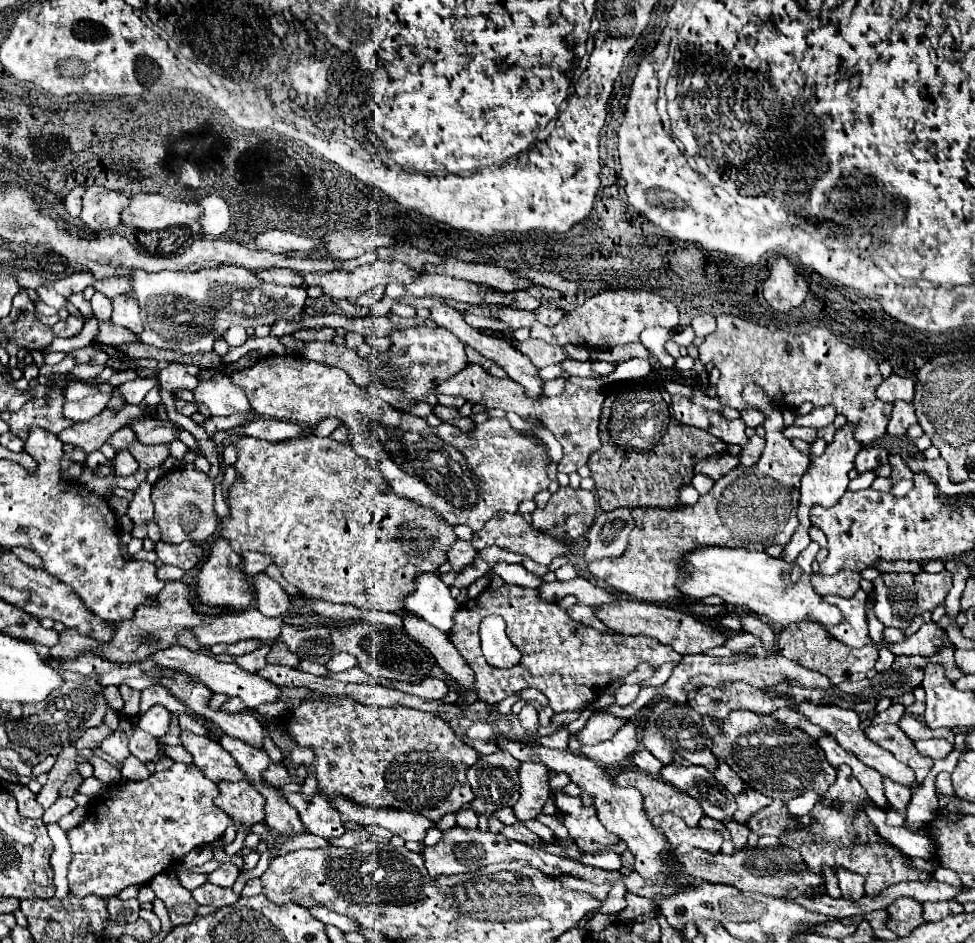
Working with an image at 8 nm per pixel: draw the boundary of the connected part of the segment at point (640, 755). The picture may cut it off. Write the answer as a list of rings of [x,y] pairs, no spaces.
[[[638,750],[636,754],[634,754],[634,764],[640,768],[640,770],[644,770],[644,772],[648,772],[648,774],[652,774],[652,776],[656,776],[660,770],[662,770],[662,762],[658,762],[654,756],[650,756],[650,752],[646,752],[646,750]]]

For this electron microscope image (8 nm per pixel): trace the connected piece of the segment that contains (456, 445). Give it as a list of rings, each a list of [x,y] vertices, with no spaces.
[[[294,354],[268,356],[246,370],[232,372],[232,380],[234,384],[244,388],[252,410],[260,416],[304,422],[308,426],[318,424],[326,416],[340,418],[350,428],[348,440],[354,452],[364,458],[368,466],[378,468],[398,496],[442,512],[444,520],[452,526],[470,526],[472,516],[474,522],[486,524],[496,512],[502,510],[514,514],[520,502],[532,500],[536,492],[546,490],[550,484],[550,478],[546,474],[546,468],[550,464],[550,452],[546,442],[534,432],[514,430],[506,418],[488,418],[484,424],[476,424],[470,432],[464,432],[448,422],[442,422],[438,428],[432,428],[426,424],[424,418],[396,410],[380,398],[372,396],[366,388],[356,386],[344,370],[320,362],[310,362],[304,356]]]

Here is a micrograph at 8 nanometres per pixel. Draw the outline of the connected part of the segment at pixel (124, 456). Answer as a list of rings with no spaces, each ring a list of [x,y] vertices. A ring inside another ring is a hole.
[[[122,450],[114,458],[114,469],[115,473],[122,477],[129,476],[138,470],[138,462],[136,462],[136,458],[128,450]]]

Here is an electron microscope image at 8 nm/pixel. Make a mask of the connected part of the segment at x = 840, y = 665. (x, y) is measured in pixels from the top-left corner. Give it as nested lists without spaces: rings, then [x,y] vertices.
[[[810,620],[790,624],[788,628],[784,628],[778,636],[778,652],[808,670],[828,676],[832,684],[866,678],[866,670],[872,670],[878,660],[878,648],[874,644],[868,644],[862,648],[850,648],[844,642],[834,640],[822,624],[814,624]]]

